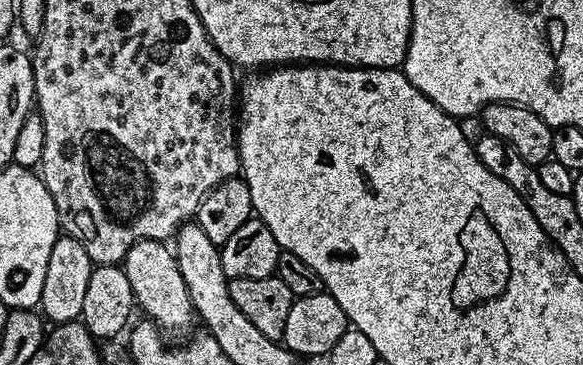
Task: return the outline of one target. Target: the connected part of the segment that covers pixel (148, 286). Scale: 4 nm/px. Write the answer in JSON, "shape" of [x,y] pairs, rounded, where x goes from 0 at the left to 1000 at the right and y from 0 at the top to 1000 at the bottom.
{"shape":[[[240,658],[232,674],[225,674],[225,685],[218,690],[211,715],[211,732],[218,751],[218,773],[225,773],[225,795],[228,797],[228,819],[238,836],[254,874],[276,888],[283,899],[298,899],[300,907],[310,910],[316,899],[324,899],[334,888],[334,852],[331,827],[324,814],[321,773],[314,767],[314,751],[304,726],[304,707],[298,682],[288,666],[273,658]]]}

